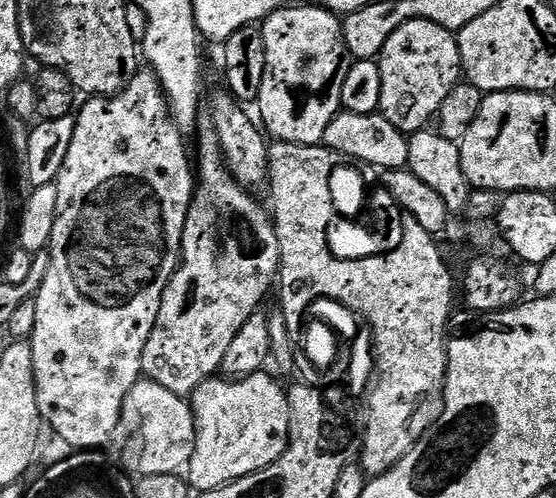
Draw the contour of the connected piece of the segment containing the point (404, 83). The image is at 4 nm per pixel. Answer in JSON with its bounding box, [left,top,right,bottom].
[378,20,463,134]

